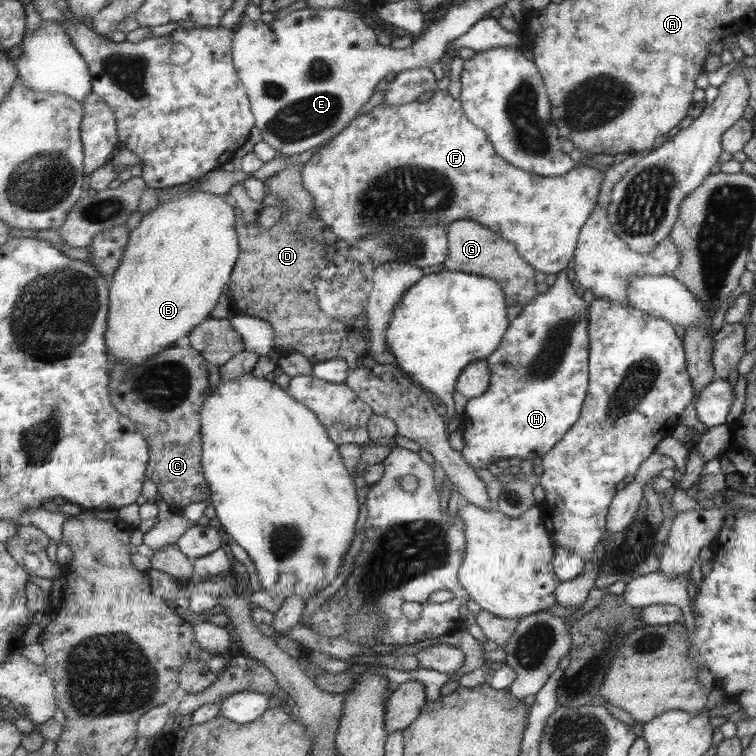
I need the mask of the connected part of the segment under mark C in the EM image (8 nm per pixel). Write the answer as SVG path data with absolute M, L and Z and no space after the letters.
M184 344L167 348L142 364L125 366L118 362L110 367L113 405L130 418L148 440L150 460L146 479L158 487L160 500L182 510L210 496L202 466L205 448L201 422L201 410L210 396L210 382L206 380L206 368L202 368L208 366L208 360L200 353Z

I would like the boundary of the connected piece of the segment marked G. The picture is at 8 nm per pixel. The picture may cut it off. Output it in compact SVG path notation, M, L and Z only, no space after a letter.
M468 219L451 222L446 228L449 230L449 258L444 262L446 269L493 278L505 291L508 306L523 308L535 300L534 296L538 294L535 268L518 255L514 243L506 242L498 231Z

